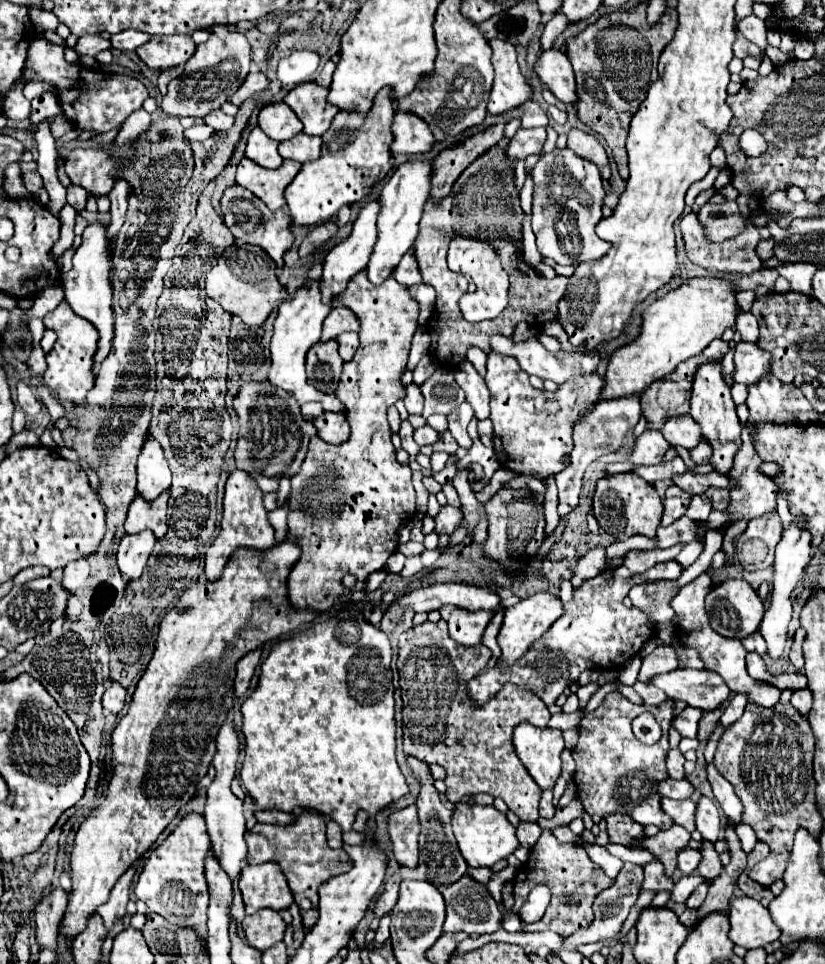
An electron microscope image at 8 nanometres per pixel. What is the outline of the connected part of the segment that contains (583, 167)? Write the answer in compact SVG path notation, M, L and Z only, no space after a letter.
M568 148L544 154L534 170L534 202L532 202L532 230L536 234L538 252L556 264L572 264L602 258L608 252L608 242L600 240L594 232L602 218L602 178L596 166L578 158Z

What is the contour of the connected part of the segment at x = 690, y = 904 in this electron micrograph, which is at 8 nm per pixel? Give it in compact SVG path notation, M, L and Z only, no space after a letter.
M700 884L700 886L698 886L687 899L685 903L686 906L689 909L699 908L704 902L706 894L708 894L708 884Z

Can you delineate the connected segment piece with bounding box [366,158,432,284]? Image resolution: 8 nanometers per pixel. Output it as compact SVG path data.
M420 158L408 160L400 164L392 174L392 178L386 182L380 194L382 210L378 218L378 242L366 266L372 284L384 282L390 276L390 272L398 266L400 258L412 248L414 238L418 234L418 224L422 218L424 204L430 198L430 190L432 190L432 160L420 160Z

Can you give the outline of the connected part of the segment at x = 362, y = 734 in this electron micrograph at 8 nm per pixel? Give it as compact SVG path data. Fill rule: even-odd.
M344 610L336 612L332 618L272 646L268 658L260 666L256 690L242 704L242 734L246 748L240 780L248 796L260 808L292 812L304 806L332 818L348 832L352 830L356 810L382 810L386 804L408 794L408 784L394 754L396 720L390 660L390 638L354 610L346 610L346 614ZM346 622L350 630L344 626ZM344 632L350 632L350 644L340 640Z

